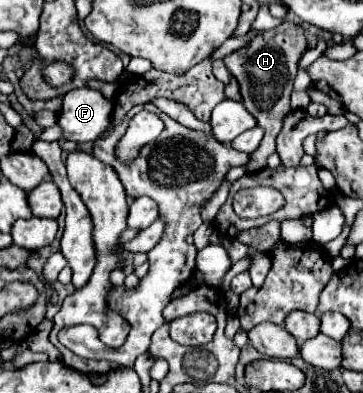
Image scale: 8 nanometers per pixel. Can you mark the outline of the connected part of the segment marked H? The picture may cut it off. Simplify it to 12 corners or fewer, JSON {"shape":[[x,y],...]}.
{"shape":[[288,21],[222,59],[264,129],[248,173],[276,151],[308,43]]}

